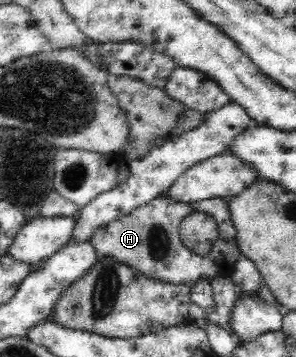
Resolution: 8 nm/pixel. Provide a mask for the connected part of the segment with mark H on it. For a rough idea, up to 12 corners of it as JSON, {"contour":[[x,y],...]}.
{"contour":[[157,197],[99,228],[90,245],[148,279],[193,288],[232,277],[236,247],[211,259],[179,223],[205,212],[234,238],[227,199]]}

